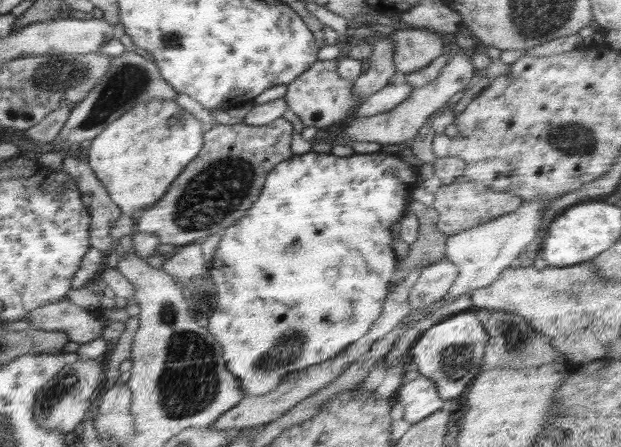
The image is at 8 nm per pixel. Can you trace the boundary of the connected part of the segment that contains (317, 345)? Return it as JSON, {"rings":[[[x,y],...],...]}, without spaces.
{"rings":[[[311,150],[305,154],[293,155],[293,158],[277,165],[268,174],[262,192],[244,217],[223,230],[217,251],[211,260],[212,266],[209,267],[210,278],[214,281],[218,294],[218,307],[209,318],[207,328],[222,347],[226,369],[238,377],[240,389],[246,396],[266,394],[276,389],[280,381],[288,377],[288,373],[334,358],[352,342],[363,337],[372,323],[380,317],[385,298],[392,288],[392,277],[398,261],[392,247],[392,226],[400,222],[410,209],[409,204],[413,200],[412,191],[419,186],[418,177],[418,171],[410,164],[406,164],[401,155],[388,154],[380,150],[376,153],[338,157],[330,152],[317,153]]]}

